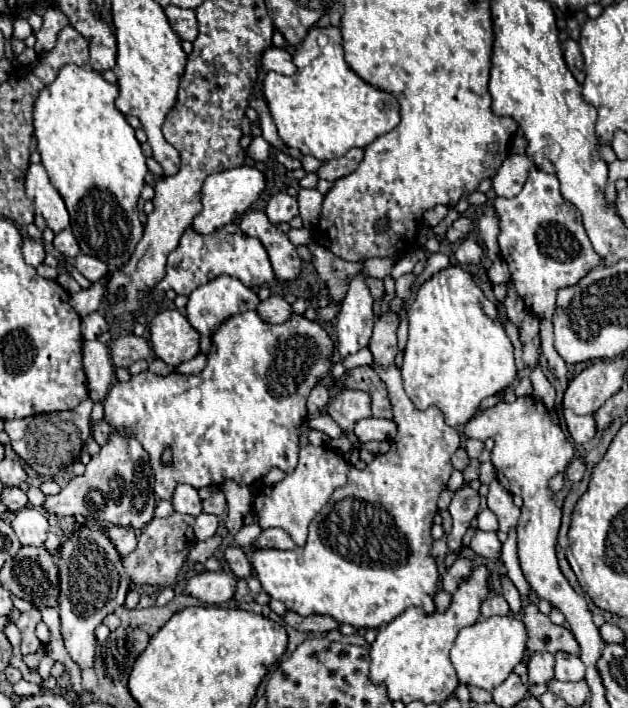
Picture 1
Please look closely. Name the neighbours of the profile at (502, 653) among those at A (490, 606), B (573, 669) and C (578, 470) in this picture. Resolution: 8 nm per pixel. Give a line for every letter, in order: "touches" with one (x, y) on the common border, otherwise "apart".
A: touches (494, 614)
B: apart
C: apart

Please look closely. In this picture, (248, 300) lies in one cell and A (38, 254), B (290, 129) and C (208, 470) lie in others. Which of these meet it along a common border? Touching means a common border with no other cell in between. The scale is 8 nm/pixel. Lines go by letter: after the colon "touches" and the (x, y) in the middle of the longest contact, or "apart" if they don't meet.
A: apart
B: apart
C: touches (229, 317)

